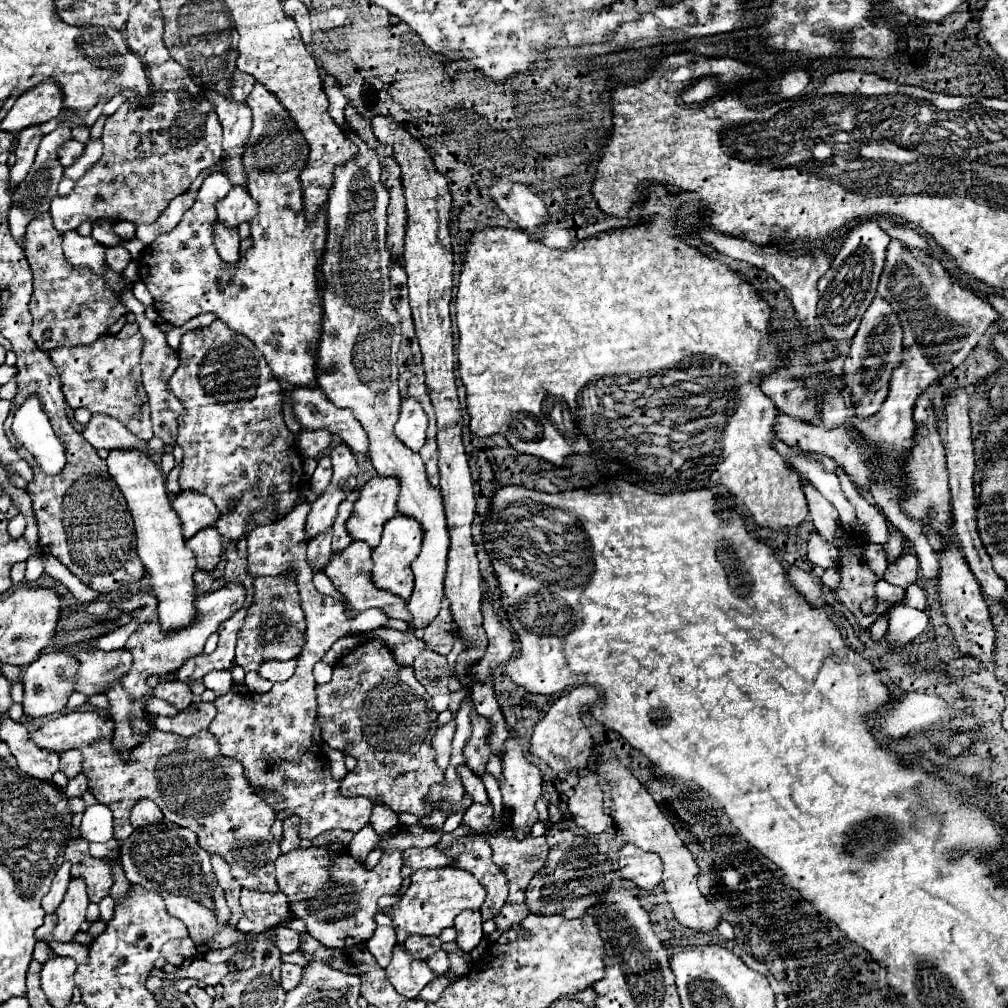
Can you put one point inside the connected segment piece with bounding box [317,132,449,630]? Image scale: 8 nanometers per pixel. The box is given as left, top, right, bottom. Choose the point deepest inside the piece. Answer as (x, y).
(361, 331)

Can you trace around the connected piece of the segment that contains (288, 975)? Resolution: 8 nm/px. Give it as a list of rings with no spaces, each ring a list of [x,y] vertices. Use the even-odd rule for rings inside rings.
[[[281,964],[281,988],[285,992],[293,990],[299,984],[301,974],[303,974],[301,966],[297,966],[297,964]]]

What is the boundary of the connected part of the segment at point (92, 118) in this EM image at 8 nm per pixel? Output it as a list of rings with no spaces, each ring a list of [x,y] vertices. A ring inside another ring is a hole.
[[[102,98],[99,102],[99,104],[97,104],[97,106],[94,106],[85,116],[83,125],[91,128],[94,123],[96,122],[96,120],[98,119],[98,117],[102,114],[102,110],[104,105],[106,104],[106,99]]]

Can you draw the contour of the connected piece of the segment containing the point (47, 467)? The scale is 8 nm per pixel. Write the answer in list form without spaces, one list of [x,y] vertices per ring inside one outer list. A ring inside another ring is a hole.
[[[31,394],[15,412],[13,434],[35,456],[35,462],[45,474],[59,474],[67,462],[65,446],[55,436],[50,419],[41,408],[41,402]]]

